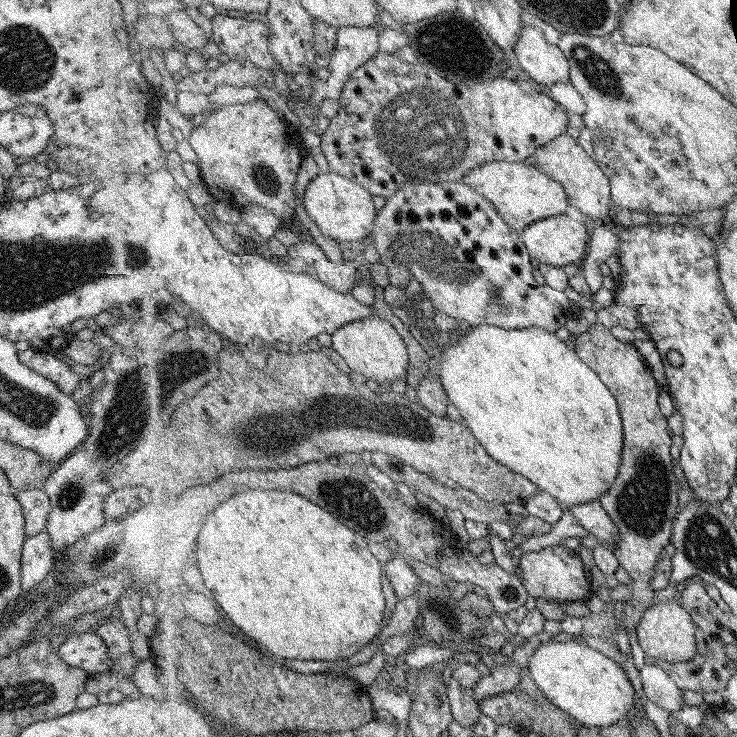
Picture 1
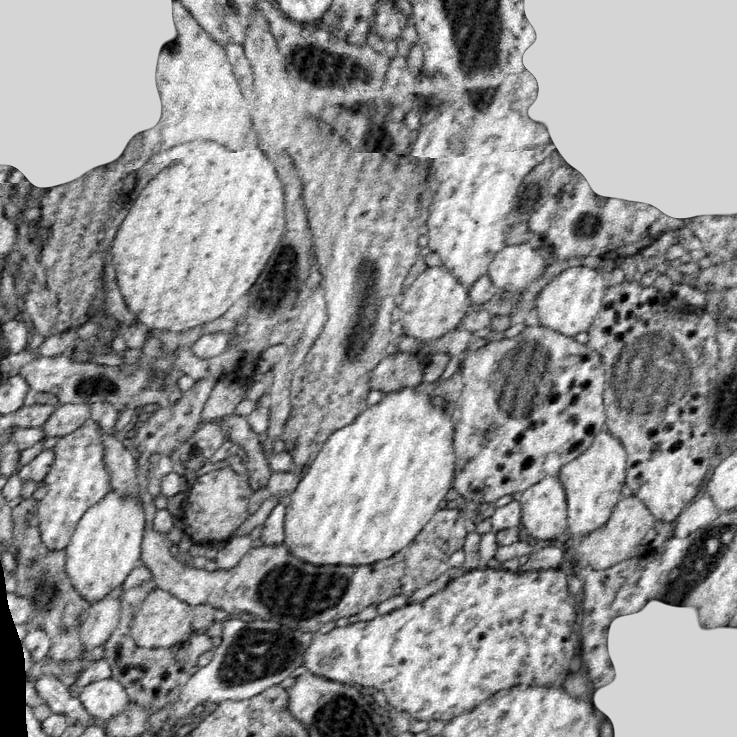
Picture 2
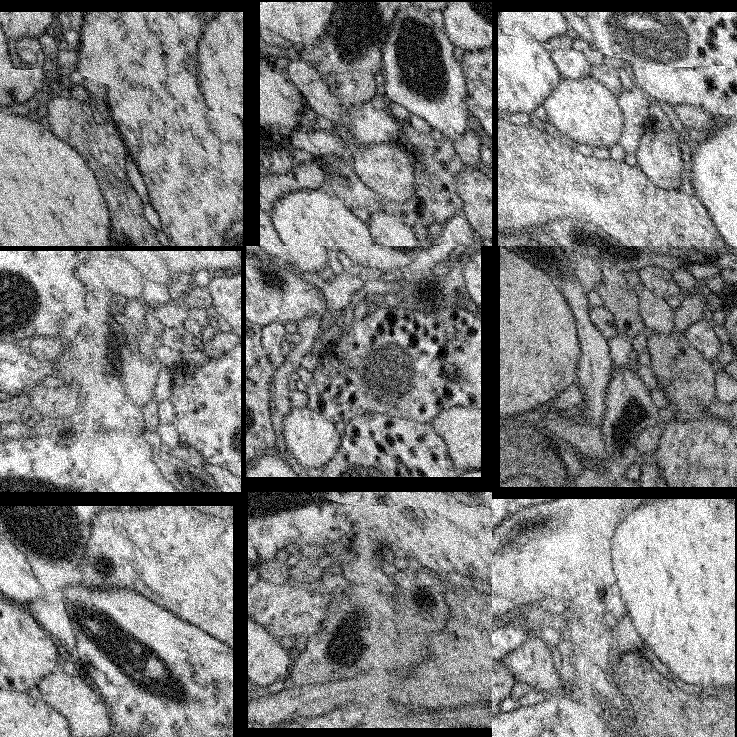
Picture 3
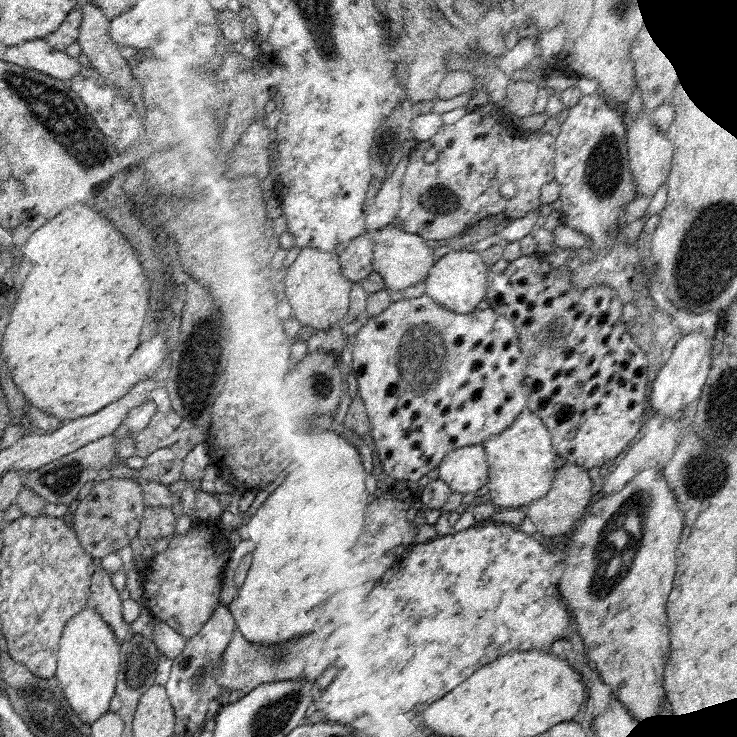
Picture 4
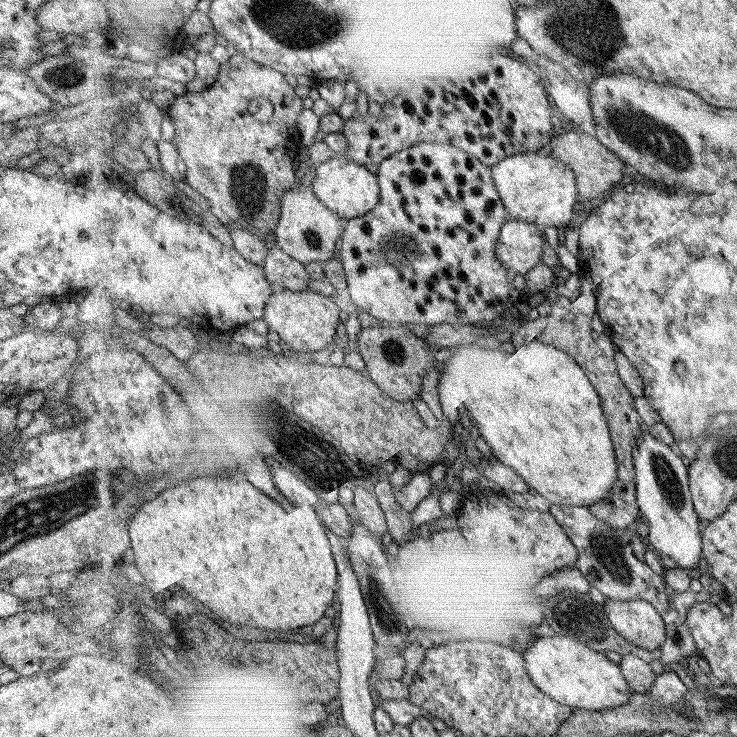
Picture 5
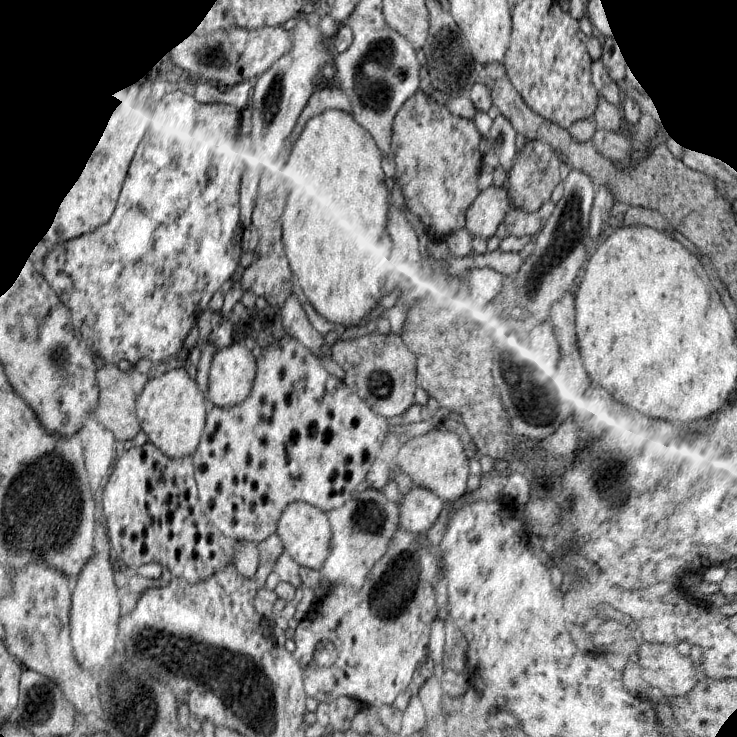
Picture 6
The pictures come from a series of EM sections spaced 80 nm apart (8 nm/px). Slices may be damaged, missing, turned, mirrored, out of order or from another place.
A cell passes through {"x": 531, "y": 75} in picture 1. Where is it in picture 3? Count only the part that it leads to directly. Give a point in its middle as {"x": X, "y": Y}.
{"x": 6, "y": 567}

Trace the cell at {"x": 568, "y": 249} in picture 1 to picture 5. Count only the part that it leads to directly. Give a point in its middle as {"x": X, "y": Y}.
{"x": 521, "y": 248}

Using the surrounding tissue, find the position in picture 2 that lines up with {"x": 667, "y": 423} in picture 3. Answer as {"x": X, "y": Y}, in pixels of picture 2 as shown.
{"x": 114, "y": 422}

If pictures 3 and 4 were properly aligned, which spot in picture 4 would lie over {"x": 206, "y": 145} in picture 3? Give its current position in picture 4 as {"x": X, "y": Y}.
{"x": 421, "y": 650}

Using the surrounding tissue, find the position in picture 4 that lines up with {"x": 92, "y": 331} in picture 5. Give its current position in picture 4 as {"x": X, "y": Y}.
{"x": 238, "y": 81}

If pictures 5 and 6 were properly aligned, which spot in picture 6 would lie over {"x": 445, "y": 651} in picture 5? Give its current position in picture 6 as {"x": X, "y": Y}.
{"x": 554, "y": 122}

